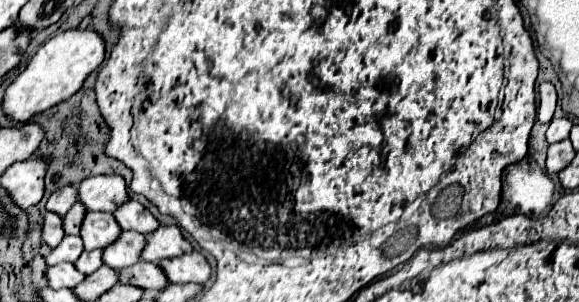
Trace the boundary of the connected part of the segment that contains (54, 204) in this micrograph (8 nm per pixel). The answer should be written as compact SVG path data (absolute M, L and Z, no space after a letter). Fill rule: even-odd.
M63 186L59 190L55 190L49 200L47 200L47 210L55 212L55 214L67 214L69 208L77 202L77 188L75 186Z

